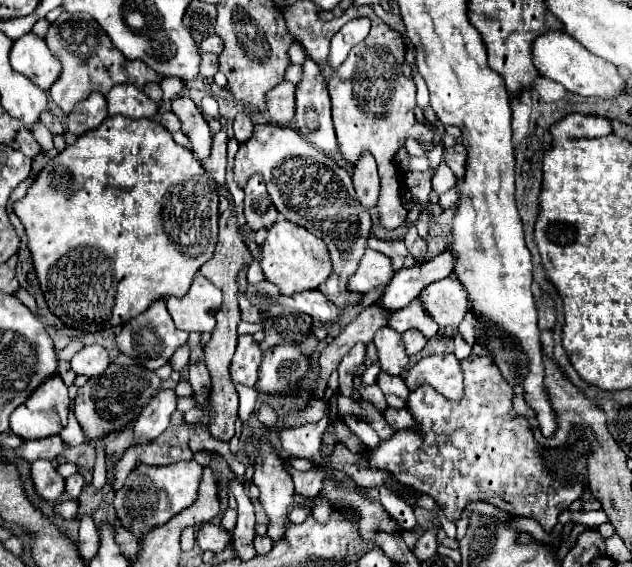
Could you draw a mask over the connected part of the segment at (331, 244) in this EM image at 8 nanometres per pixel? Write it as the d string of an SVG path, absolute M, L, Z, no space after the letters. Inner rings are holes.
M272 124L254 126L252 138L246 144L240 144L236 154L234 180L240 188L244 188L246 180L254 172L264 176L268 194L282 218L304 226L326 242L332 258L332 274L322 286L318 286L318 290L338 308L362 302L362 294L348 290L348 280L356 274L360 258L366 250L366 240L372 230L372 216L358 202L350 172L302 140L296 130Z

